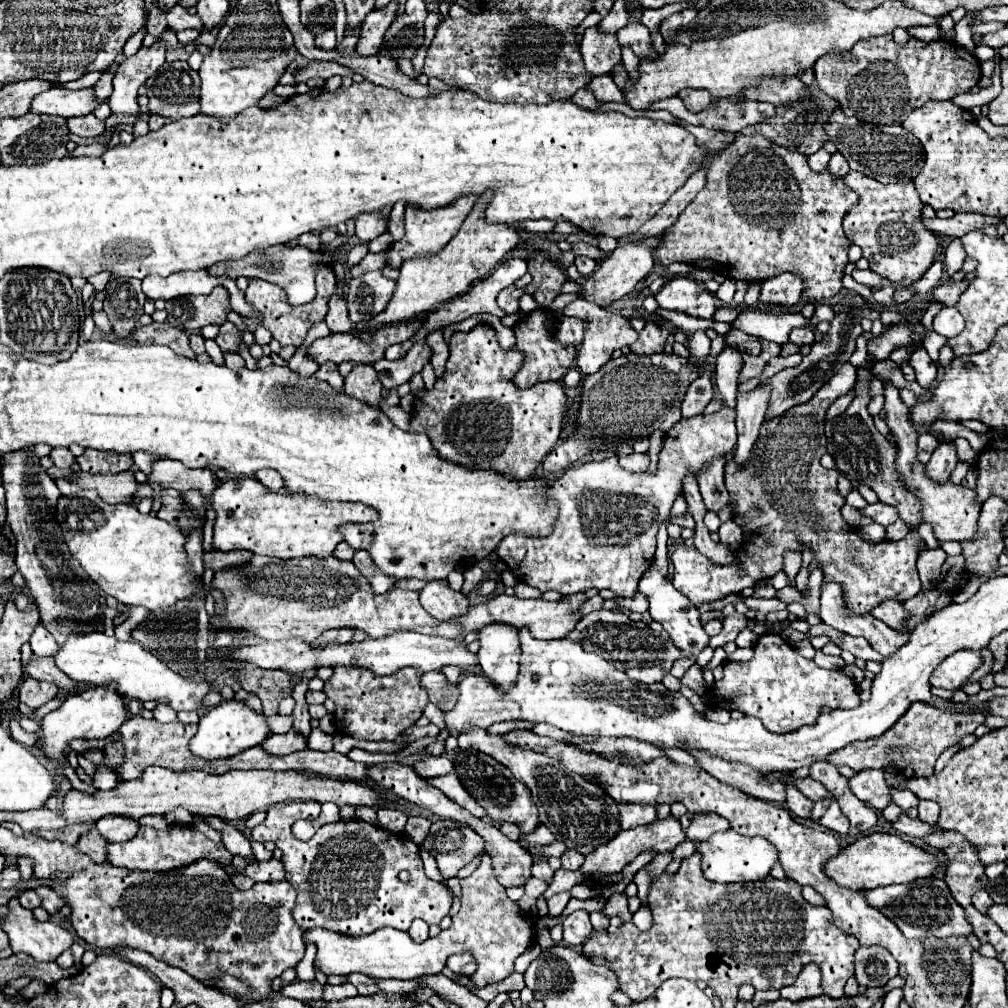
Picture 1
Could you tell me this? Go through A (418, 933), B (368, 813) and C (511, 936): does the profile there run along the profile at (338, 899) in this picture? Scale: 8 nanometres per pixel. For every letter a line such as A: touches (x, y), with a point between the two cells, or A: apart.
A: touches (418, 918)
B: touches (366, 821)
C: touches (355, 936)

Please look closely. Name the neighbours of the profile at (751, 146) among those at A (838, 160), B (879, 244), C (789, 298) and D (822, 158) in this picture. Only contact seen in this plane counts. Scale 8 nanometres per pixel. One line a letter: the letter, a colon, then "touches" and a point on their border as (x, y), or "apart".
A: touches (833, 174)
B: touches (849, 210)
C: touches (795, 273)
D: touches (812, 169)

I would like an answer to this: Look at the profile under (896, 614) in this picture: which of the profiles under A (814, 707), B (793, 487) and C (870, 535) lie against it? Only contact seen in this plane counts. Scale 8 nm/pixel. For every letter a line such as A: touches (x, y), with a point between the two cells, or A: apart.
A: apart
B: touches (884, 599)
C: apart

